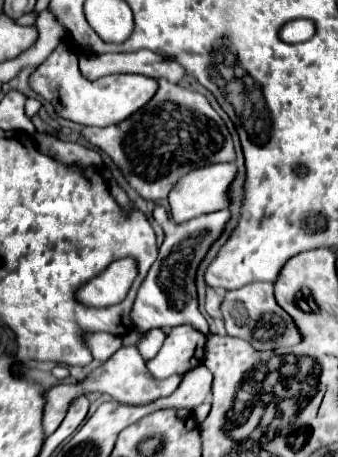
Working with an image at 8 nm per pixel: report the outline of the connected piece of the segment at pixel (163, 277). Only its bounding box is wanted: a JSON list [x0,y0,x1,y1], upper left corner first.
[131,211,229,333]

